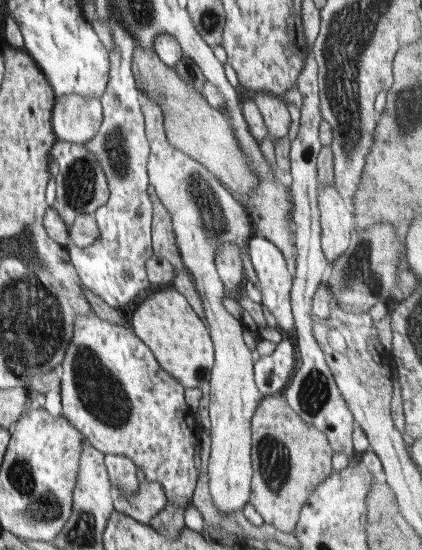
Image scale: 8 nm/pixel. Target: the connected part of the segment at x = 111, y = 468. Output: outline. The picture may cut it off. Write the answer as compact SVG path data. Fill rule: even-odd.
M105 454L104 463L108 469L110 483L121 488L121 492L128 498L139 491L136 467L127 456L123 454Z

